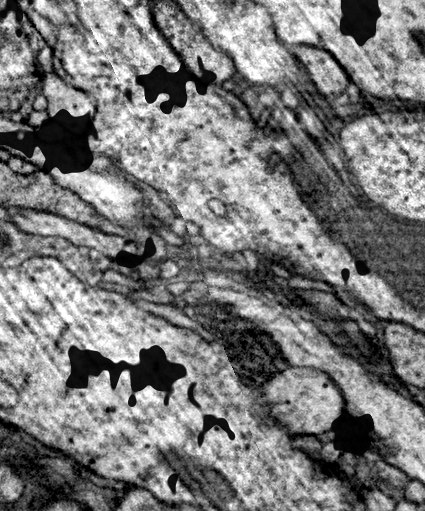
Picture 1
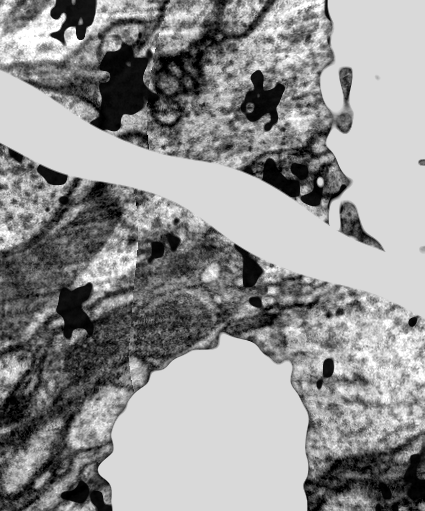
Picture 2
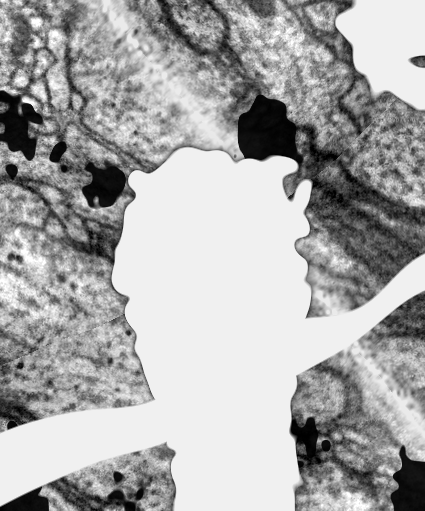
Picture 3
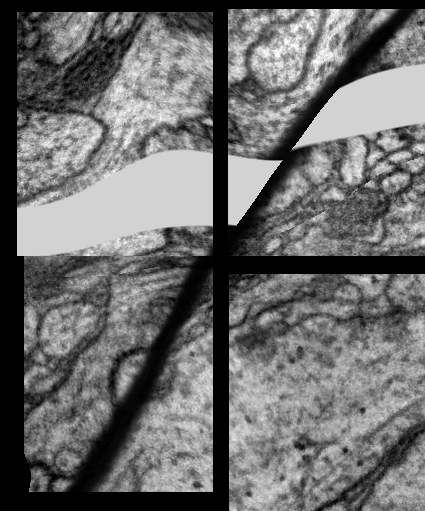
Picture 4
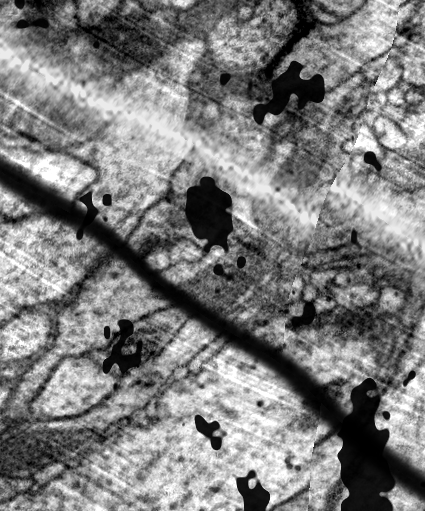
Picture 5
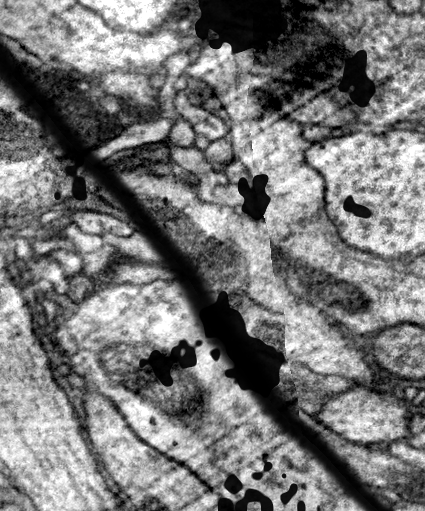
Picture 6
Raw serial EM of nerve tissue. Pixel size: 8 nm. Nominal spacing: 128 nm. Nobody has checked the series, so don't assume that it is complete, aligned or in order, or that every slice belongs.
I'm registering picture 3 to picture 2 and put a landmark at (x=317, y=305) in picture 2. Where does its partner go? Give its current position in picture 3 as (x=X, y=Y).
(x=96, y=262)

